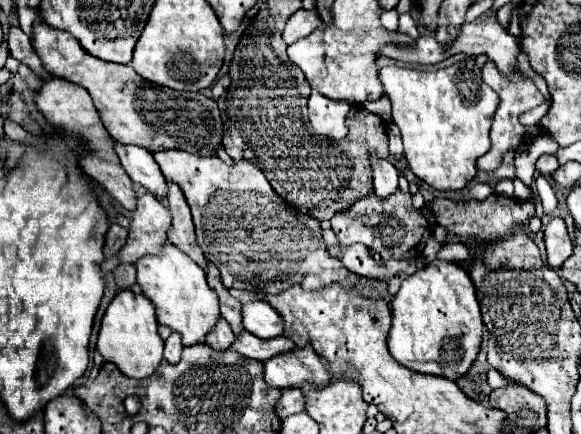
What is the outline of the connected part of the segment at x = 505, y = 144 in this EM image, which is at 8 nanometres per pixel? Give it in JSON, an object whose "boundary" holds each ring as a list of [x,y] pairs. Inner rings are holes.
{"boundary":[[[487,62],[487,64],[485,64],[485,68],[483,68],[483,82],[489,84],[489,86],[499,94],[499,98],[501,98],[501,104],[499,104],[499,108],[497,108],[497,112],[495,112],[493,126],[491,126],[491,150],[477,160],[479,170],[483,170],[483,172],[493,172],[493,170],[497,170],[497,168],[501,166],[503,156],[505,156],[509,150],[515,150],[515,148],[517,148],[523,140],[527,140],[527,138],[541,136],[541,134],[543,134],[543,130],[539,130],[539,128],[521,126],[521,124],[519,124],[519,114],[521,114],[521,110],[529,110],[531,106],[539,106],[545,98],[543,98],[543,94],[537,90],[537,86],[533,84],[533,80],[529,80],[529,78],[519,78],[517,82],[509,82],[509,80],[497,70],[497,66],[495,66],[493,62]]]}

